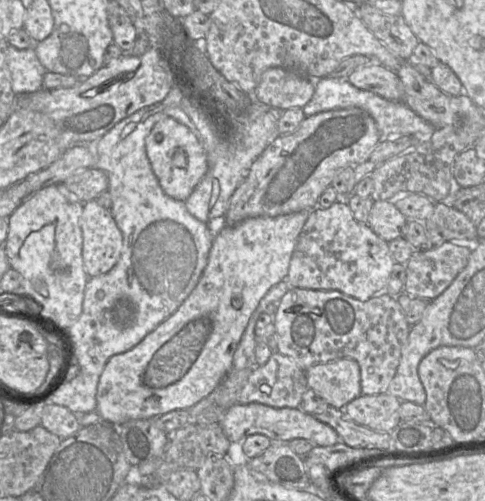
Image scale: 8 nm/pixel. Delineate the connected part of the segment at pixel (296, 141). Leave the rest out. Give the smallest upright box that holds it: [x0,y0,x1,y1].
[225,107,380,227]

